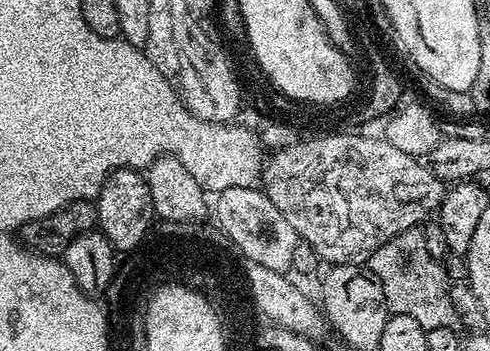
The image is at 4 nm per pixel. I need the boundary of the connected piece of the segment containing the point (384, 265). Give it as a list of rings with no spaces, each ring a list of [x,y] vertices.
[[[420,228],[403,231],[395,239],[383,243],[383,247],[374,251],[367,265],[379,283],[383,283],[383,295],[390,314],[411,315],[411,319],[416,319],[419,327],[427,331],[435,327],[458,328],[458,318],[449,294],[451,279],[445,274],[444,264],[428,253]]]

